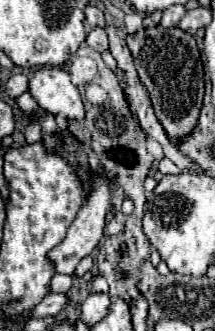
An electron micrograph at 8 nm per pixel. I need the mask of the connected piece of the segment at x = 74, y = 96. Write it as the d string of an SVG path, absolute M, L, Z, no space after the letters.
M59 66L39 68L29 80L29 92L45 112L67 120L81 120L85 116L77 86L71 84L69 74Z

